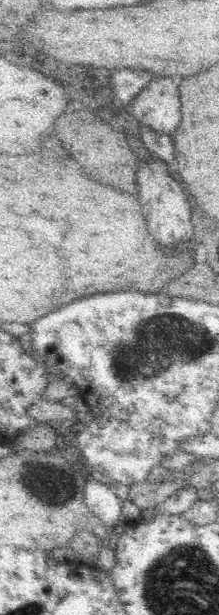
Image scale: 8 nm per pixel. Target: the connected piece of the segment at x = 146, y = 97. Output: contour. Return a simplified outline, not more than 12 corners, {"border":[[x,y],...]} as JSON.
{"border":[[172,79],[150,83],[131,103],[132,115],[158,133],[180,123]]}

